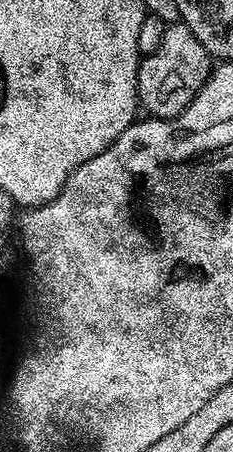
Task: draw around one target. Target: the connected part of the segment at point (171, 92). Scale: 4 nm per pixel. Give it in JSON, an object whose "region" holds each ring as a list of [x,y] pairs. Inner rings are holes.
{"region":[[[184,23],[166,24],[163,39],[153,53],[142,56],[137,69],[137,100],[150,118],[178,117],[195,99],[195,95],[207,83],[211,72],[211,55],[195,39],[195,31]]]}

